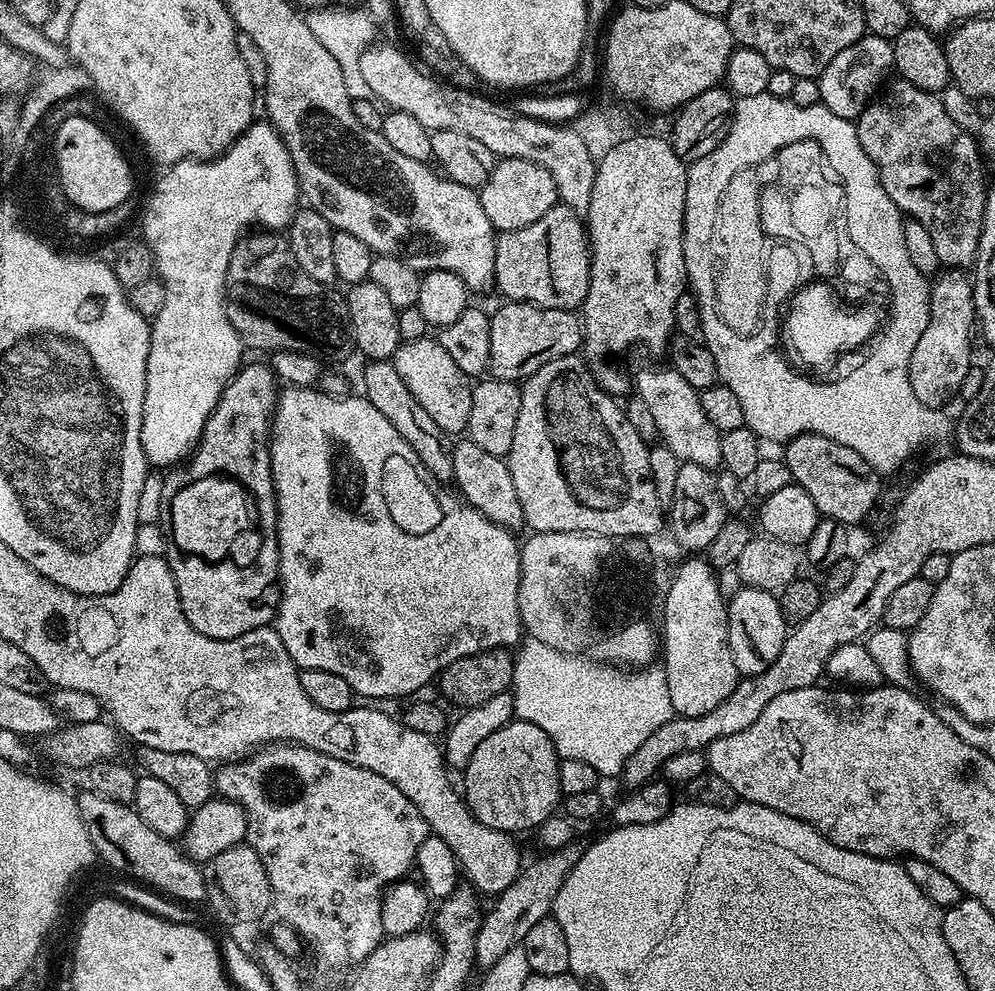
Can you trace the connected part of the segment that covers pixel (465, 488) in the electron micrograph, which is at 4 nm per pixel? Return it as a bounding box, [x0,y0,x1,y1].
[452,438,525,530]

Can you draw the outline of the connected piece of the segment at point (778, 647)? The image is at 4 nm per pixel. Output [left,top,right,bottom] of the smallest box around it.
[727,587,786,677]

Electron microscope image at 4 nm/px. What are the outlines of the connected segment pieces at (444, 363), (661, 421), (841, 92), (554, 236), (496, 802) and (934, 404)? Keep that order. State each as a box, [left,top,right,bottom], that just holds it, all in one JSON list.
[[390,339,472,434],[634,366,722,470],[818,34,893,121],[495,202,590,312],[462,718,562,834],[910,270,977,410]]

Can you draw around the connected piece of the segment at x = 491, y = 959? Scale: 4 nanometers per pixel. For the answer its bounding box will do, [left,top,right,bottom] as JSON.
[475,842,581,970]

